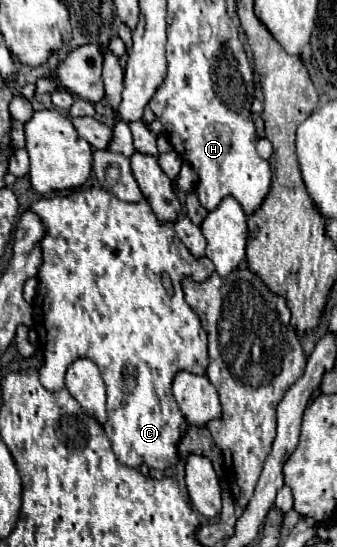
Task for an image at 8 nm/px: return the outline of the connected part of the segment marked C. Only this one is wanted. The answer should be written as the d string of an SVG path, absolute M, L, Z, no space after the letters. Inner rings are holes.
M82 188L76 190L68 196L54 196L54 198L42 198L38 202L34 202L30 206L30 210L34 214L38 214L38 218L42 220L42 224L46 226L46 234L40 242L42 248L42 264L38 268L38 288L36 288L36 296L34 296L34 324L36 324L36 332L38 332L38 340L44 352L44 366L40 368L40 382L44 388L48 388L50 392L58 392L64 388L64 374L66 368L76 360L76 358L90 358L98 364L102 378L106 385L107 396L107 422L104 424L104 430L112 442L112 450L116 454L116 458L120 460L120 464L126 466L142 466L146 464L148 468L156 468L156 470L166 470L168 466L178 462L178 442L186 430L186 420L182 416L182 412L178 410L178 404L172 396L172 376L180 370L188 370L188 372L196 372L196 374L204 374L204 368L208 366L208 348L206 348L206 332L200 324L200 318L192 312L192 308L188 308L186 300L184 300L184 292L180 292L180 276L190 276L194 280L206 280L210 274L214 274L214 264L212 260L208 260L208 256L196 258L190 254L190 250L180 242L180 238L174 234L174 224L172 222L160 222L156 218L156 214L152 212L150 204L146 200L140 202L122 202L118 200L112 192L102 190L102 188ZM164 274L170 278L172 288L166 290L162 278ZM128 370L132 370L132 384L126 384L126 374Z

